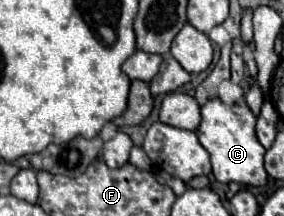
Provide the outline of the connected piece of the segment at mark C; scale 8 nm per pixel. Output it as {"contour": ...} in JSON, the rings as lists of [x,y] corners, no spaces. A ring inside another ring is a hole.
{"contour":[[[219,98],[207,100],[205,106],[201,106],[201,124],[197,128],[197,138],[201,146],[209,152],[211,164],[213,164],[213,176],[219,182],[239,182],[247,186],[265,186],[267,182],[267,172],[263,168],[263,154],[265,148],[259,144],[255,136],[255,116],[245,104],[225,104]]]}

